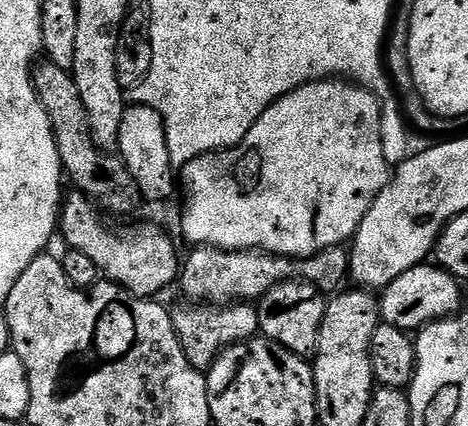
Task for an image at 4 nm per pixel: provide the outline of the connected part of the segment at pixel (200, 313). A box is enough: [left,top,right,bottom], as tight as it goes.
[171,302,260,372]

